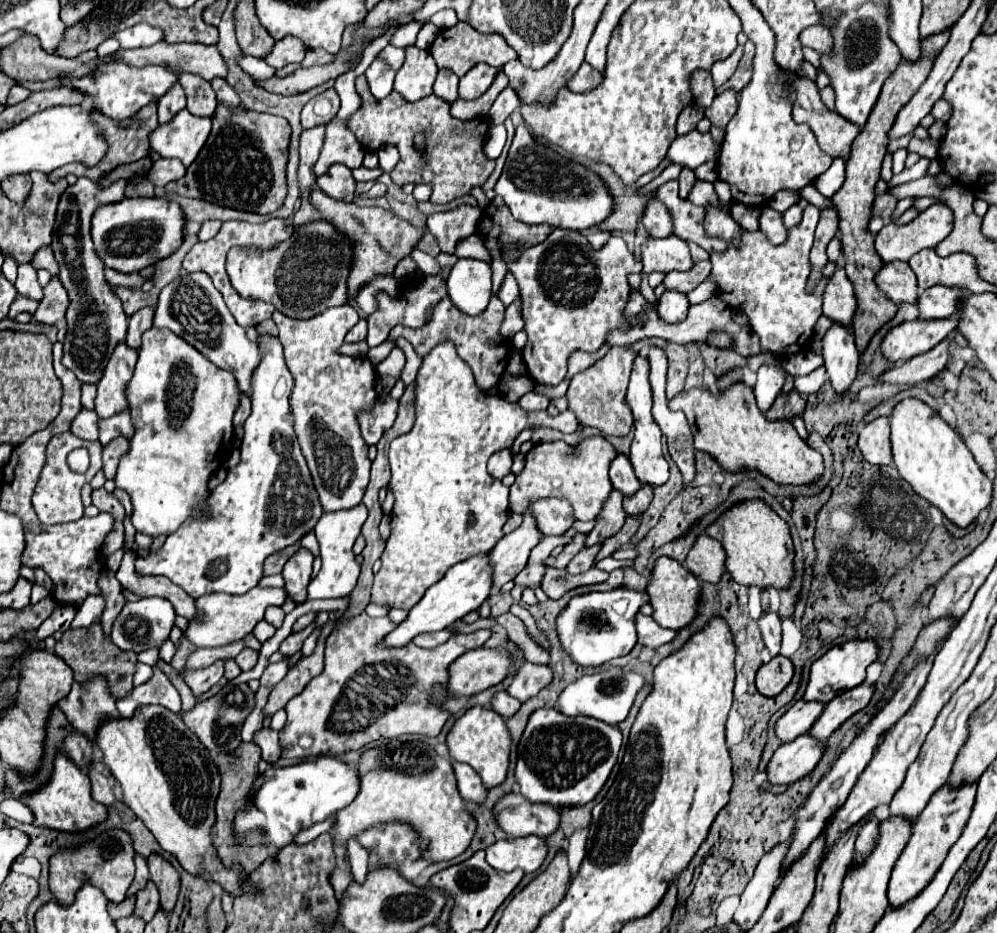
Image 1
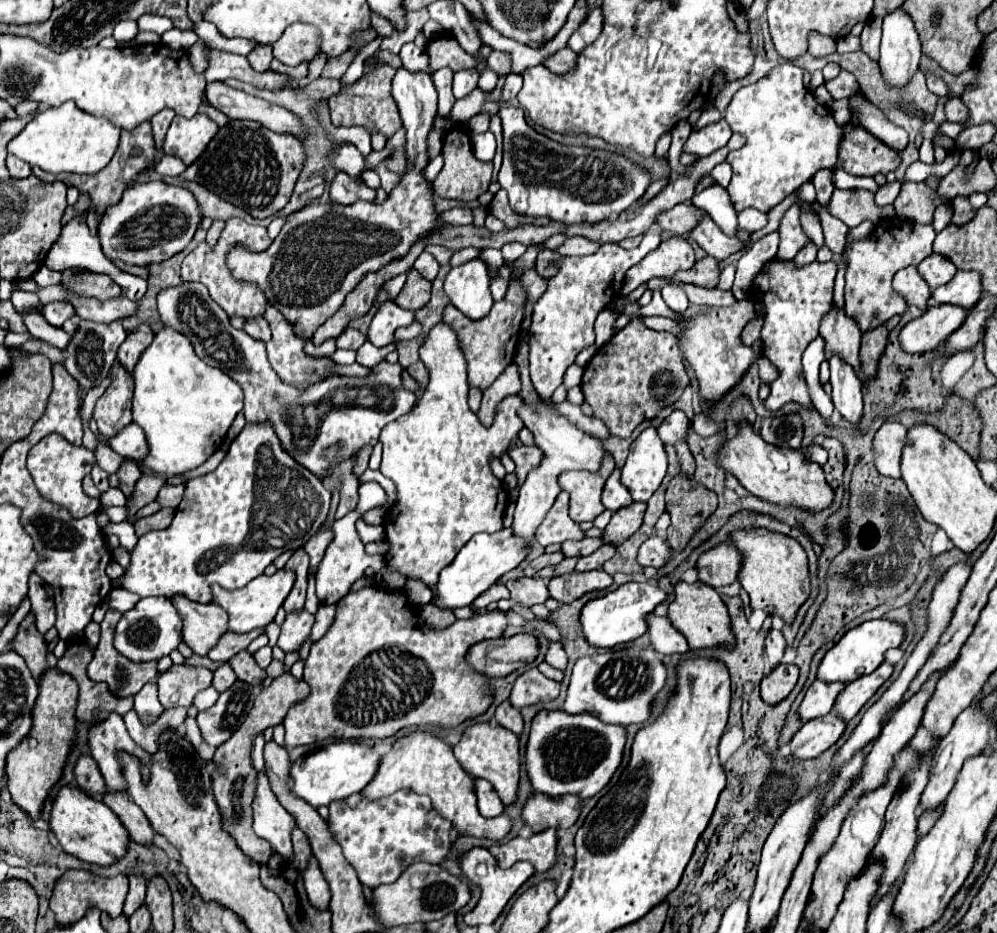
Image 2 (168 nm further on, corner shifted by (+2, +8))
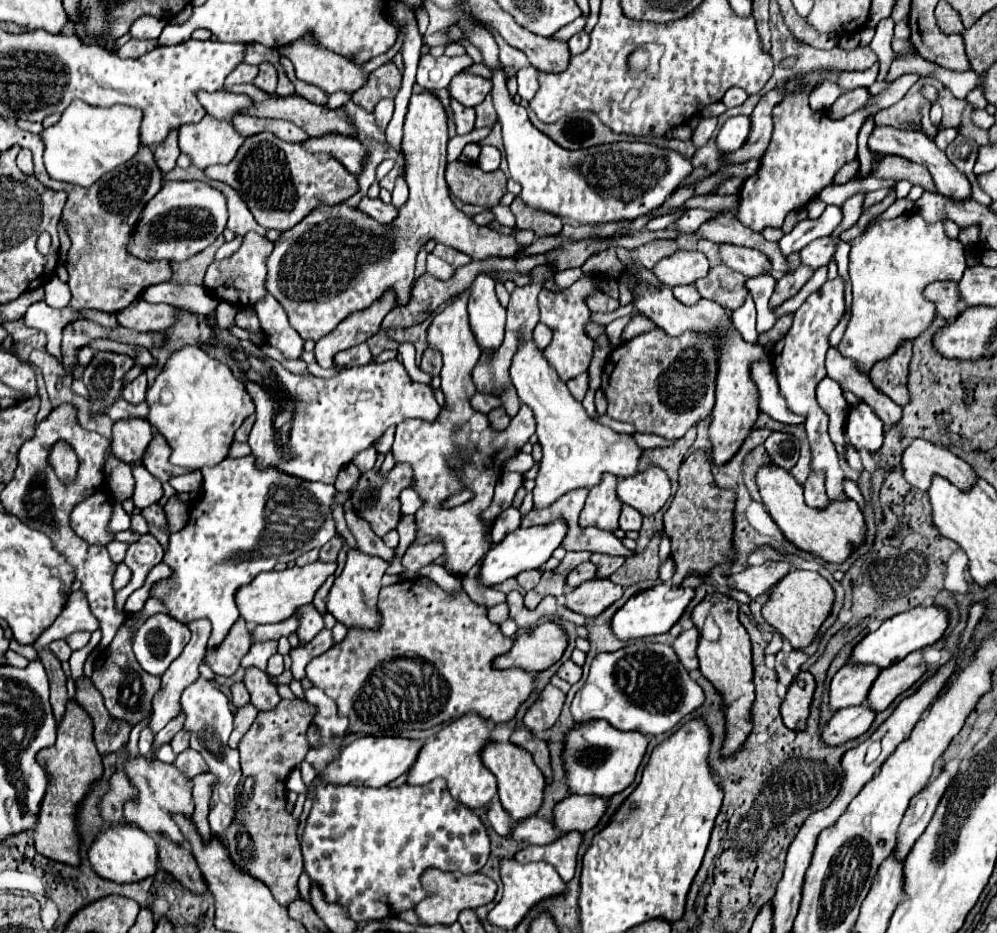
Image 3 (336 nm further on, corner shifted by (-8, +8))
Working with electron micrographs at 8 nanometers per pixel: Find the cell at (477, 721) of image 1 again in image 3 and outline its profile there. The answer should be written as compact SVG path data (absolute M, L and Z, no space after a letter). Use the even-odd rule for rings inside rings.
M488 743L482 751L482 761L484 765L496 775L498 779L498 797L502 801L502 807L508 811L514 823L520 823L528 819L530 815L538 813L542 799L544 799L544 777L540 769L534 765L530 753L526 753L522 747L512 745L512 743Z

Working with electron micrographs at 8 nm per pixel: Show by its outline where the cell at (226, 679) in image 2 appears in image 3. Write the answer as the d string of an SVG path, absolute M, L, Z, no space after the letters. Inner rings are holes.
M236 683L236 685L232 685L230 691L232 691L232 701L234 701L236 707L244 707L244 705L248 705L250 697L248 697L248 693L246 693L244 683Z

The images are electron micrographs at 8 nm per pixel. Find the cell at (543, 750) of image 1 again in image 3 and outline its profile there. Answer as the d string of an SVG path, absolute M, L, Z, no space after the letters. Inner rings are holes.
M588 721L566 735L564 761L568 785L574 793L600 795L610 799L634 783L636 771L646 755L648 737L638 731L618 731L606 721Z

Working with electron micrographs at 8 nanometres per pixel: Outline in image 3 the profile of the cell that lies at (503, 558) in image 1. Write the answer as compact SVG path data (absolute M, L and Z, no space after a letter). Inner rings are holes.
M520 339L518 351L510 365L510 379L518 391L520 403L528 405L536 417L536 435L544 451L534 487L534 509L552 505L562 493L572 489L598 485L604 473L624 479L638 473L638 459L644 449L636 445L632 435L616 433L610 427L590 419L582 403L576 401L566 383L560 381L556 369L546 361L534 339Z

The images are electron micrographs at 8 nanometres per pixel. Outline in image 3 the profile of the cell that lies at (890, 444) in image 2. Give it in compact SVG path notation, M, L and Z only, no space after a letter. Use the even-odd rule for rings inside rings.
M922 439L914 441L906 449L902 457L902 467L906 481L920 491L928 491L934 475L948 479L952 485L956 485L962 491L972 489L978 479L974 469L964 459L960 459L946 447L940 445L936 447Z

